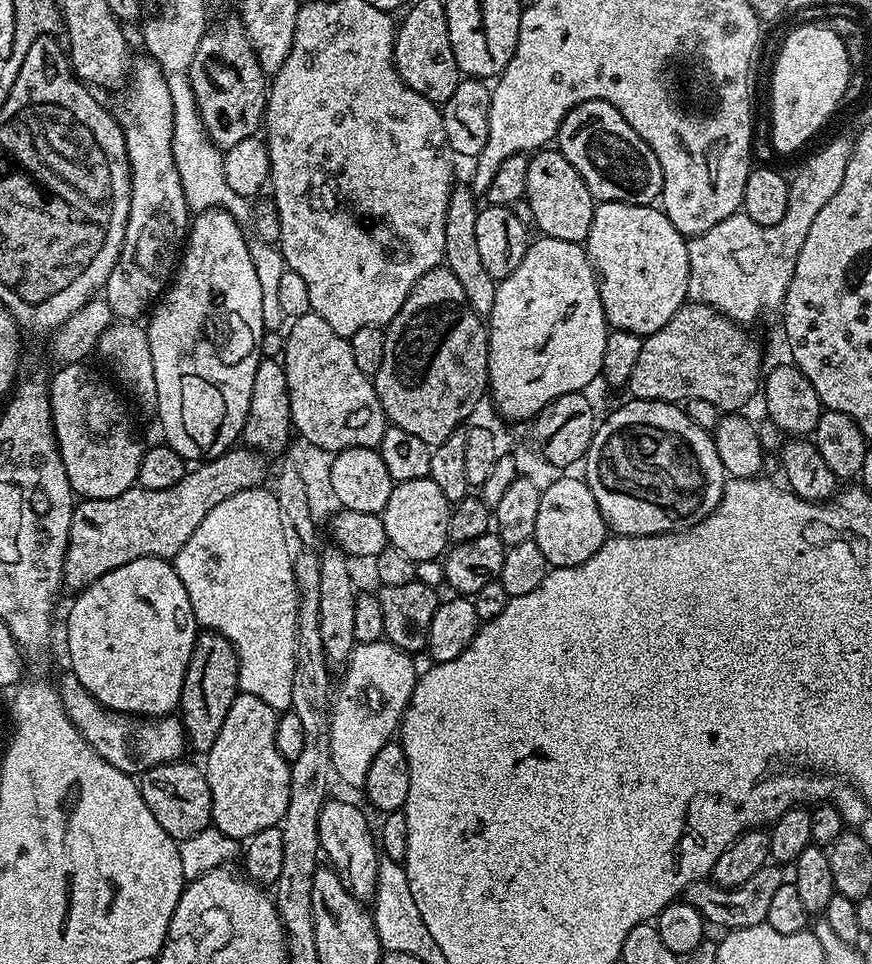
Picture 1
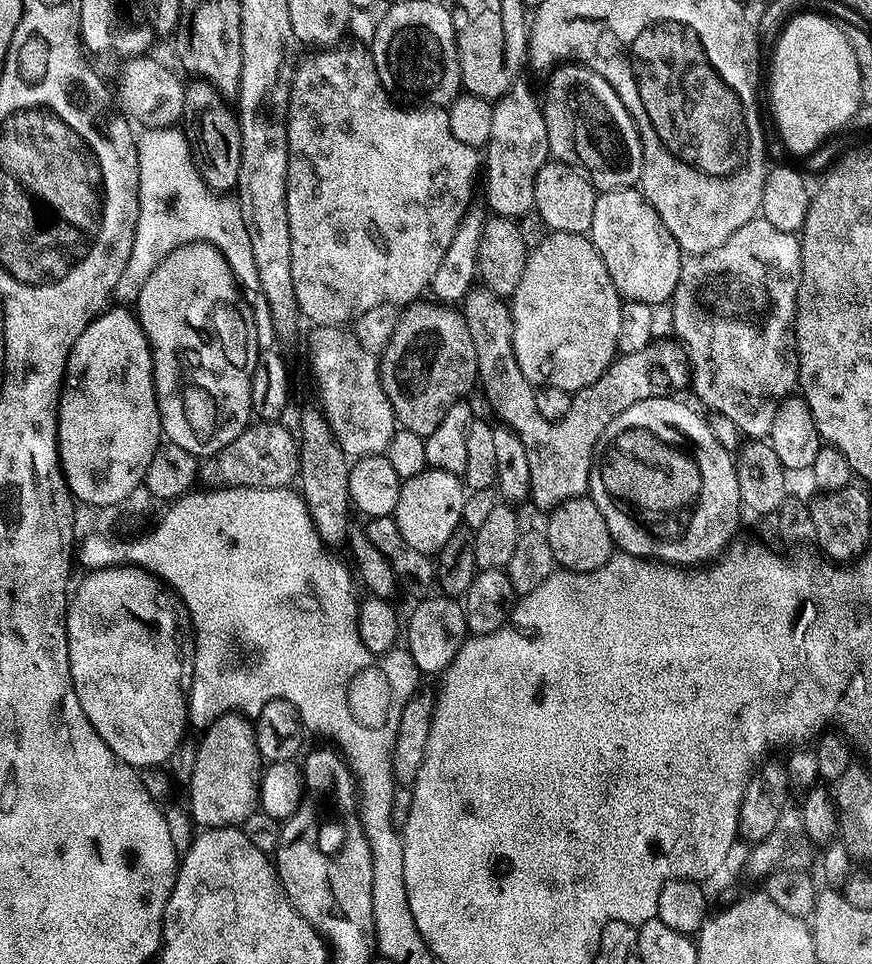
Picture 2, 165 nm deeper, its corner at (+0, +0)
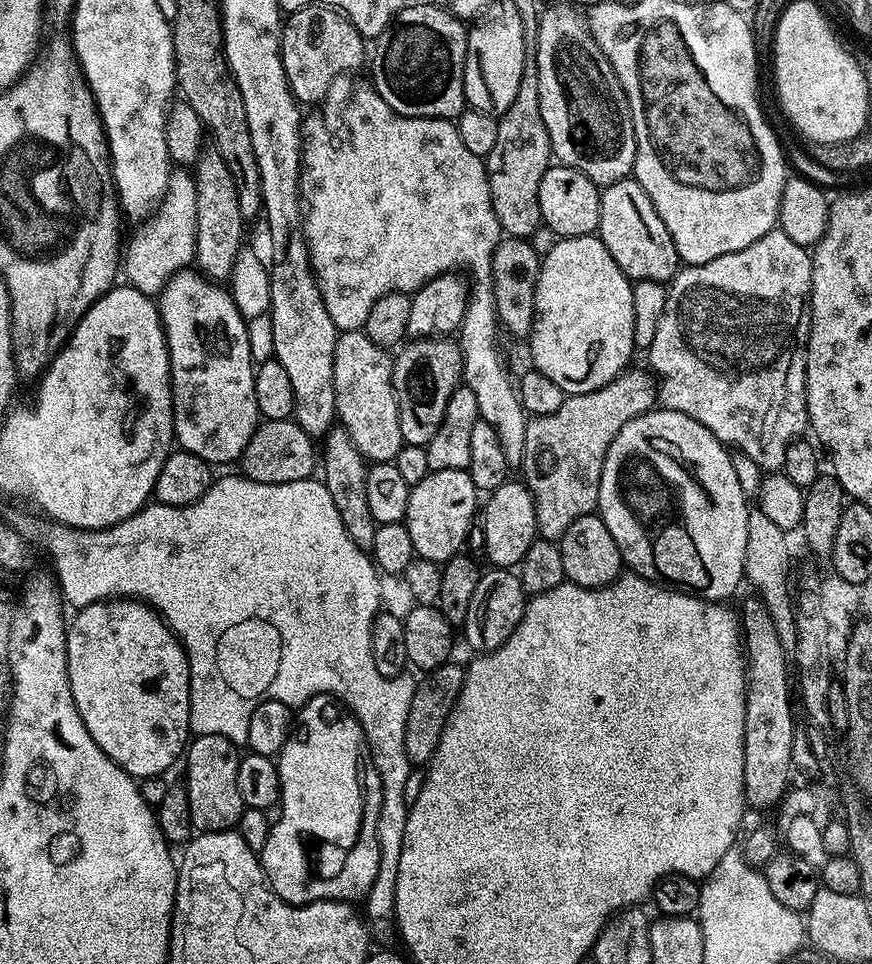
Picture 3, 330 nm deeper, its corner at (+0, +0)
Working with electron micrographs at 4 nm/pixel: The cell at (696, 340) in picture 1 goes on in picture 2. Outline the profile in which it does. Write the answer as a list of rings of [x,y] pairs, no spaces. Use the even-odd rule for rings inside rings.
[[[473,286],[462,301],[462,315],[474,338],[476,375],[479,391],[484,391],[490,407],[496,411],[501,425],[513,432],[526,448],[526,462],[530,462],[531,503],[543,510],[557,508],[570,498],[588,492],[592,469],[592,455],[600,436],[630,406],[646,398],[680,394],[690,384],[690,361],[681,341],[653,339],[650,346],[635,354],[617,355],[612,365],[590,386],[582,389],[584,420],[576,428],[564,428],[563,423],[551,422],[538,414],[534,385],[522,374],[514,358],[512,345],[512,309],[503,296],[483,286]]]

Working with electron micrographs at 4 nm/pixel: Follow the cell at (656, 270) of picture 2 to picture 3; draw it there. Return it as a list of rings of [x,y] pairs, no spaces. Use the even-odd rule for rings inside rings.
[[[625,178],[607,185],[600,193],[600,226],[598,235],[606,250],[610,250],[610,258],[618,262],[618,266],[629,280],[671,281],[681,263],[676,253],[674,242],[670,238],[670,230],[666,230],[666,222],[658,218],[658,210],[654,210],[654,202],[642,190],[635,178]]]

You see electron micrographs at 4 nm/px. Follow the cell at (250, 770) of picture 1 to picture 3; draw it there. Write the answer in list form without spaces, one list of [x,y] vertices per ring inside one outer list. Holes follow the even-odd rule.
[[[196,736],[187,745],[188,773],[183,786],[189,796],[192,828],[201,832],[227,832],[235,829],[245,810],[242,794],[238,794],[238,766],[241,753],[237,745],[221,736]]]

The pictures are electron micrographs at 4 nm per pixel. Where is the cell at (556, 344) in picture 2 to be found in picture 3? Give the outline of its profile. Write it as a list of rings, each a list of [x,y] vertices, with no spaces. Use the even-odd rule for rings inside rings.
[[[599,235],[591,236],[566,236],[557,239],[554,250],[550,250],[550,254],[546,254],[540,261],[540,273],[538,274],[538,282],[536,283],[536,317],[532,323],[532,334],[530,343],[532,343],[532,360],[535,371],[546,374],[546,378],[550,378],[550,382],[558,382],[558,386],[569,397],[583,398],[588,392],[598,390],[602,386],[606,386],[611,380],[616,379],[621,372],[629,367],[628,359],[631,358],[632,352],[636,348],[634,342],[634,294],[632,293],[633,281],[618,266],[618,262],[614,262],[614,258],[610,258],[610,250],[606,250],[606,246],[600,240]]]

